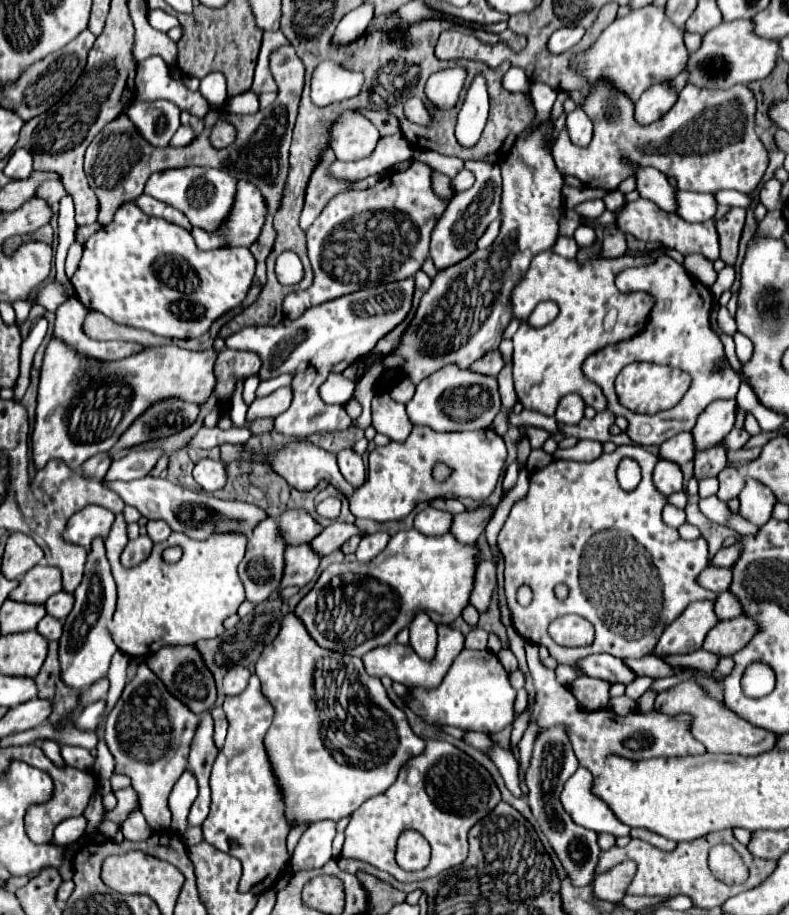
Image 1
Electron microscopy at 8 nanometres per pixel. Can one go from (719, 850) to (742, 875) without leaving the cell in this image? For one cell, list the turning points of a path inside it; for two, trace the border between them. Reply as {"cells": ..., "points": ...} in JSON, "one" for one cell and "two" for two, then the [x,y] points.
{"cells":"one","points":[[727,865]]}

